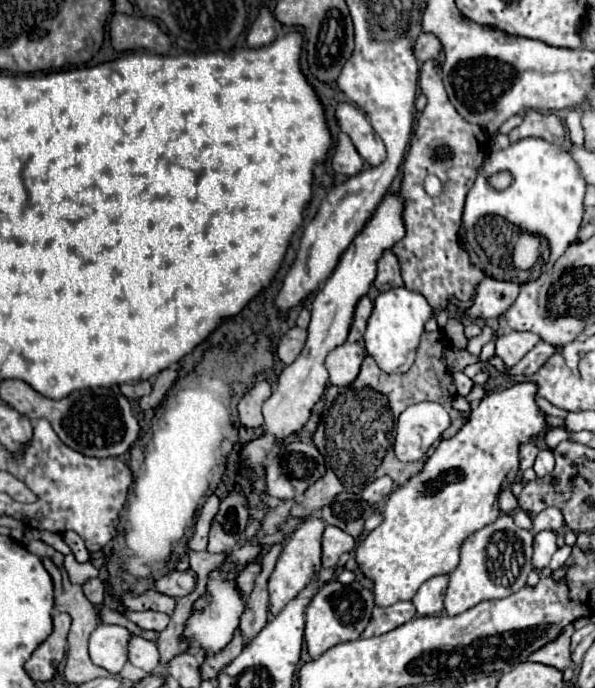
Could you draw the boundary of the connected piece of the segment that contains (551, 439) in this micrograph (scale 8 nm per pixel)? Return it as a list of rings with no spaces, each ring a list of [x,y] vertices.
[[[552,427],[552,429],[548,429],[546,431],[546,435],[544,435],[544,441],[546,441],[546,445],[550,447],[550,449],[554,449],[560,441],[566,441],[568,439],[568,433],[562,429],[562,427]]]

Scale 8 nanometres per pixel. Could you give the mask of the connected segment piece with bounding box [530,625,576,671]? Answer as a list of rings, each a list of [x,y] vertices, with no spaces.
[[[572,625],[566,627],[564,633],[556,641],[552,641],[552,643],[544,645],[540,651],[532,653],[530,661],[550,665],[550,667],[556,667],[560,671],[568,669],[570,667],[570,635],[574,635],[574,631],[576,629]]]

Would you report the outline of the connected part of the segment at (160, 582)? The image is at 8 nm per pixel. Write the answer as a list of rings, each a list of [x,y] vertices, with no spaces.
[[[192,569],[188,571],[172,571],[160,579],[156,579],[156,589],[164,595],[170,595],[174,599],[180,599],[188,593],[192,593],[196,587],[196,575]]]

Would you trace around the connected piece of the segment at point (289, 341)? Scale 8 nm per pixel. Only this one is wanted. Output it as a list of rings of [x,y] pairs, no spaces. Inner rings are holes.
[[[292,327],[292,329],[280,339],[280,343],[278,343],[278,347],[276,347],[276,355],[280,357],[280,361],[282,361],[284,365],[290,365],[290,363],[300,355],[304,343],[306,343],[306,329],[302,329],[302,327]]]

